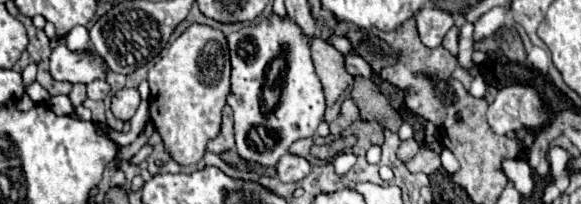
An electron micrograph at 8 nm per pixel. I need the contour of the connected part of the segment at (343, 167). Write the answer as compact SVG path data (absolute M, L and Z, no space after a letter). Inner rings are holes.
M342 152L342 154L338 154L338 156L334 158L334 168L336 168L336 172L338 172L340 176L346 174L354 164L356 164L356 156L354 156L352 152Z

